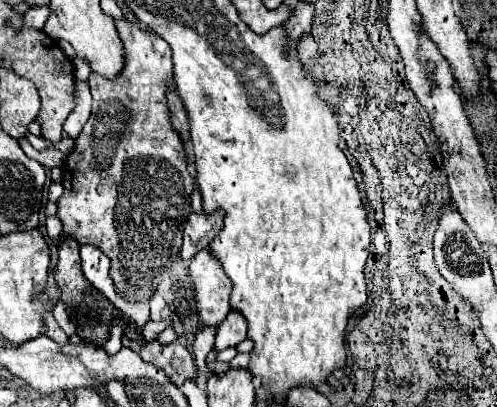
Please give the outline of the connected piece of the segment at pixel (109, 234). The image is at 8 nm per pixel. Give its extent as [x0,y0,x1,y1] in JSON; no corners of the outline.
[57,18,195,302]

